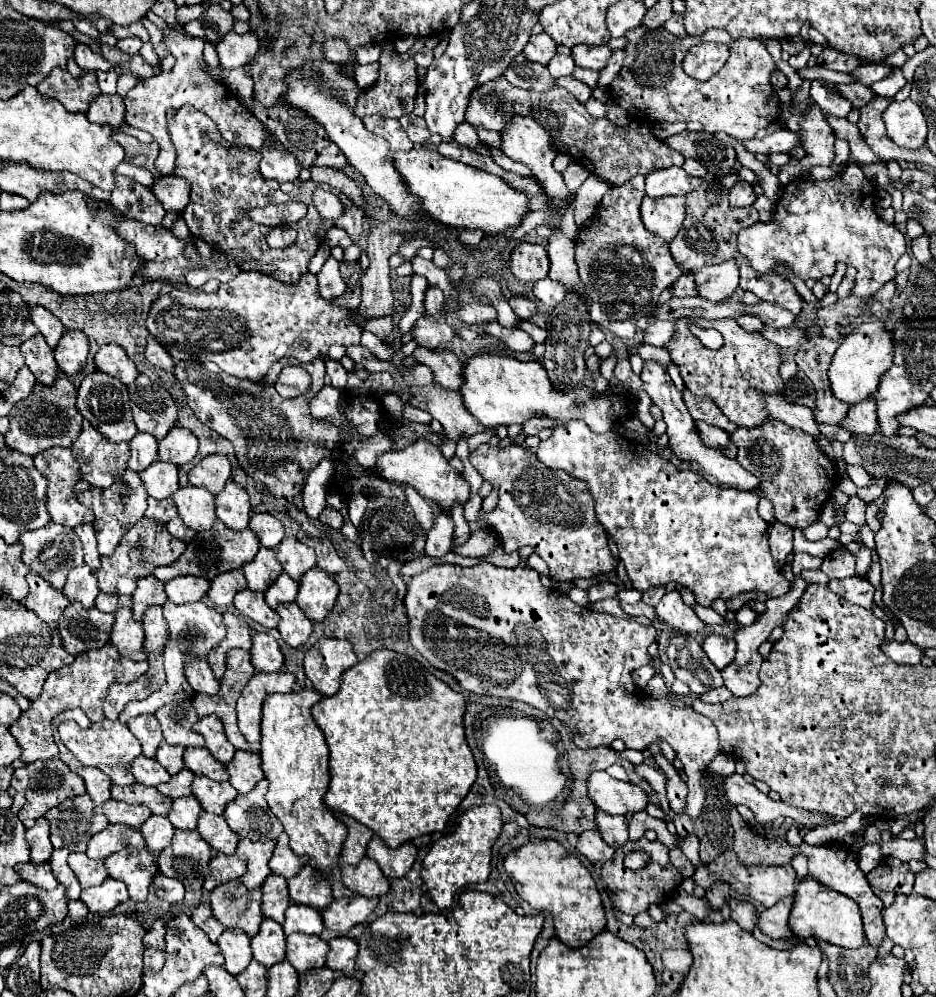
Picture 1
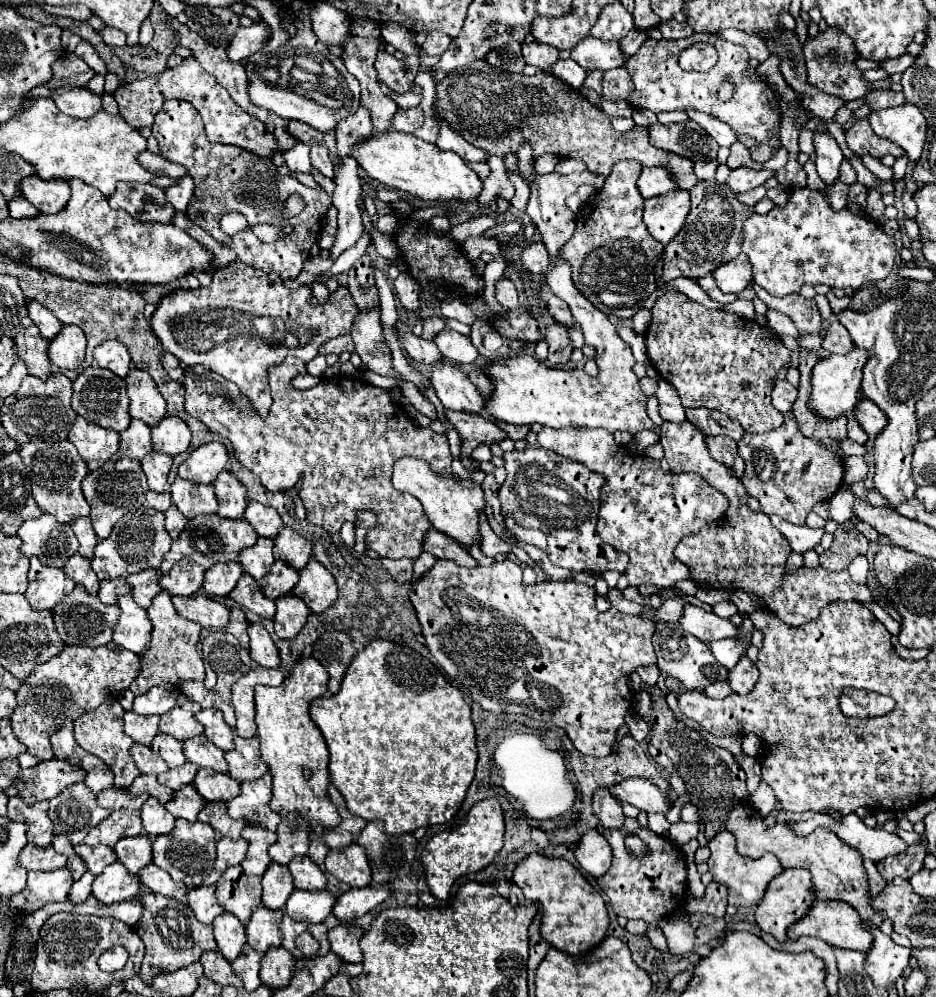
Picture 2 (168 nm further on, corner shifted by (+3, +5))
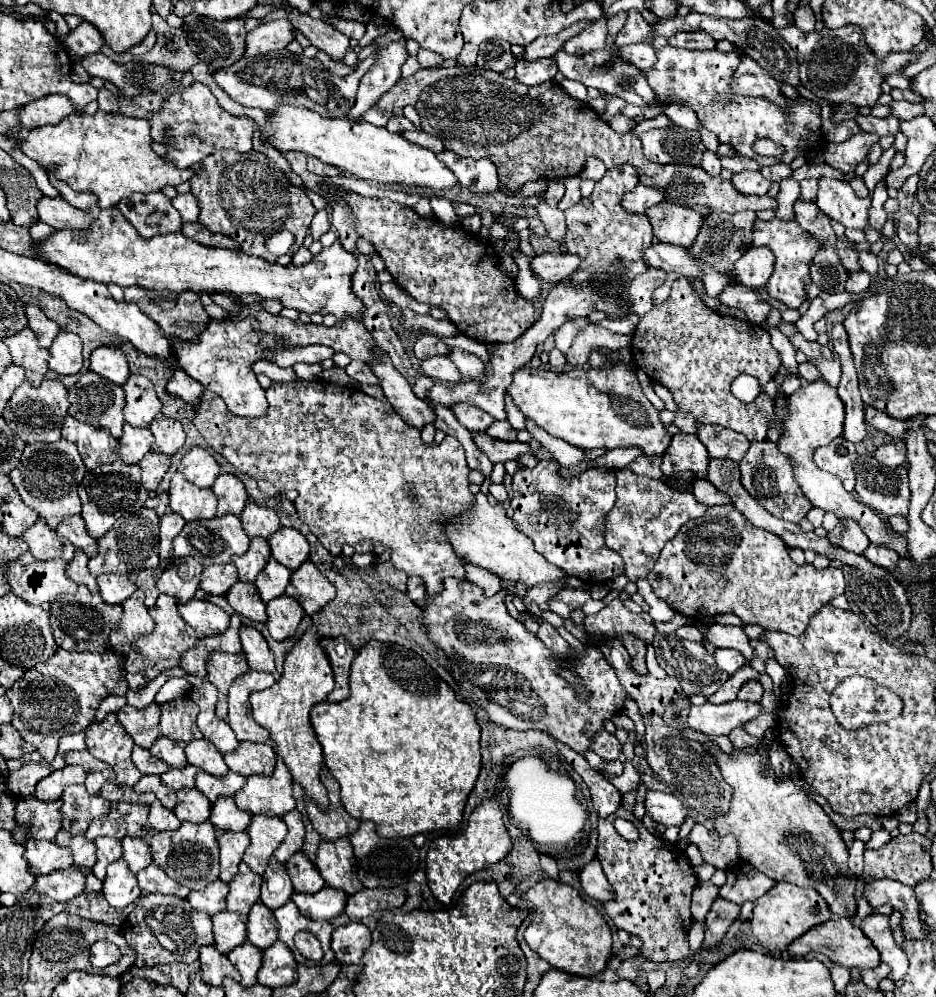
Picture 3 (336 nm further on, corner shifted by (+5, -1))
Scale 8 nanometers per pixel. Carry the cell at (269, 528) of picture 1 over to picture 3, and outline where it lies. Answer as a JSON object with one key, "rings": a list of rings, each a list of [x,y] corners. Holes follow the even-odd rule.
{"rings":[[[254,502],[246,504],[246,508],[240,514],[240,520],[250,538],[256,538],[256,536],[270,538],[280,528],[278,514],[272,508],[262,508]]]}

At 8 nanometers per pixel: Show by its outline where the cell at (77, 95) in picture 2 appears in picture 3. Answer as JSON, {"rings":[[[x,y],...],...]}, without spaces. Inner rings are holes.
{"rings":[[[46,96],[42,100],[34,100],[22,106],[18,114],[18,122],[24,128],[32,130],[44,124],[58,124],[64,116],[70,114],[76,114],[76,110],[70,104],[70,100],[66,100],[66,96]]]}

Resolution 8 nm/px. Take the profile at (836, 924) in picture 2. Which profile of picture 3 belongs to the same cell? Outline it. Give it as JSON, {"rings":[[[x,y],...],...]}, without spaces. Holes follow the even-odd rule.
{"rings":[[[836,918],[836,920],[828,920],[826,924],[820,924],[818,928],[812,928],[810,932],[802,934],[798,940],[794,940],[794,944],[788,946],[788,954],[792,958],[800,958],[806,956],[808,952],[820,952],[824,954],[828,960],[832,960],[834,964],[840,964],[844,968],[878,968],[880,966],[880,956],[878,950],[862,936],[862,930],[856,928],[852,924],[850,918]]]}

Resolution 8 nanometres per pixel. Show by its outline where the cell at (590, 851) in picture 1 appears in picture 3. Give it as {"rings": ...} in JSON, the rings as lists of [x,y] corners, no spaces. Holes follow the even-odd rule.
{"rings":[[[592,860],[586,870],[580,872],[580,882],[582,882],[582,890],[598,900],[598,902],[610,902],[614,900],[614,890],[610,888],[604,872],[602,872],[602,866],[598,864],[598,860]]]}

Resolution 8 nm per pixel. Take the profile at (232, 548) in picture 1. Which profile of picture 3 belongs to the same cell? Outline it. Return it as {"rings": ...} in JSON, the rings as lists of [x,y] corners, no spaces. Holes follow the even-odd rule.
{"rings":[[[234,514],[216,516],[210,520],[192,520],[192,522],[186,522],[182,532],[174,538],[174,558],[192,556],[202,566],[224,564],[224,562],[230,562],[232,556],[240,556],[242,552],[246,552],[248,544],[250,544],[250,538],[242,528],[240,518]]]}

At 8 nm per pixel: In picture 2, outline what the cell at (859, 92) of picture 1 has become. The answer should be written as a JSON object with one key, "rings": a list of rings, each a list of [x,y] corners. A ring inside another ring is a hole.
{"rings":[[[868,90],[868,94],[864,96],[864,102],[872,110],[880,110],[880,108],[890,108],[890,106],[900,106],[906,100],[904,100],[902,92],[894,92],[894,90]]]}

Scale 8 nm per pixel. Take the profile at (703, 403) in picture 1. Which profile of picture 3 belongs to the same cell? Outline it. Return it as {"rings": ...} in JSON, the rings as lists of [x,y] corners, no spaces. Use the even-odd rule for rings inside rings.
{"rings":[[[698,424],[698,438],[708,448],[712,458],[728,458],[732,462],[740,462],[750,446],[746,436],[738,432],[730,432],[728,428]]]}

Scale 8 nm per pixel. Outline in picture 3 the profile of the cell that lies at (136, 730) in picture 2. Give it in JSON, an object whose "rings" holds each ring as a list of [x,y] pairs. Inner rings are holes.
{"rings":[[[152,702],[144,710],[138,710],[134,706],[124,706],[118,712],[118,720],[126,728],[126,732],[132,736],[132,740],[142,748],[150,748],[152,742],[160,738],[160,728],[158,728],[160,706],[156,702]]]}

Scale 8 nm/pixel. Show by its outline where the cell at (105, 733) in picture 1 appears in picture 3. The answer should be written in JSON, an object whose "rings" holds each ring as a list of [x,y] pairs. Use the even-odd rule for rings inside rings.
{"rings":[[[108,714],[100,724],[86,728],[86,746],[94,758],[104,760],[114,768],[118,784],[134,786],[142,776],[130,758],[134,740],[126,734],[116,714]]]}

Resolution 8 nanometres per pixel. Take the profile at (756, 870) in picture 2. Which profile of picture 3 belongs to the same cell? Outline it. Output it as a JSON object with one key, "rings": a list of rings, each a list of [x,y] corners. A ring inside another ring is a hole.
{"rings":[[[744,862],[742,866],[728,870],[728,882],[720,888],[720,896],[736,904],[744,904],[746,900],[754,902],[774,884],[776,882],[770,880],[766,874],[758,872],[752,864]]]}

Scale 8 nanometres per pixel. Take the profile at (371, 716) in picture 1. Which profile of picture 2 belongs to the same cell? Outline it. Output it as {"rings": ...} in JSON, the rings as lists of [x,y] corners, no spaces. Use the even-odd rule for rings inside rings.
{"rings":[[[372,640],[368,646],[364,646],[362,652],[358,652],[352,660],[352,664],[348,666],[340,692],[332,694],[332,696],[322,696],[312,700],[310,704],[310,716],[316,722],[316,726],[322,730],[328,750],[330,750],[330,782],[338,788],[338,792],[344,796],[346,800],[346,808],[350,810],[350,814],[364,818],[366,822],[374,822],[374,820],[384,820],[384,824],[388,826],[388,834],[390,836],[398,836],[404,832],[414,832],[420,826],[432,826],[432,824],[442,824],[448,822],[460,808],[466,790],[474,778],[474,768],[476,768],[476,760],[478,760],[478,750],[476,750],[476,734],[474,734],[474,724],[470,720],[470,706],[464,700],[464,694],[460,688],[452,686],[442,672],[422,654],[414,652],[408,646],[400,646],[388,640]]]}

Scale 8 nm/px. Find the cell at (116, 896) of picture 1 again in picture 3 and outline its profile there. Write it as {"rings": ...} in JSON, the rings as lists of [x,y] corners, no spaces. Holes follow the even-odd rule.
{"rings":[[[116,860],[114,864],[110,864],[102,892],[114,908],[126,908],[142,896],[136,874],[130,872],[124,860]]]}

